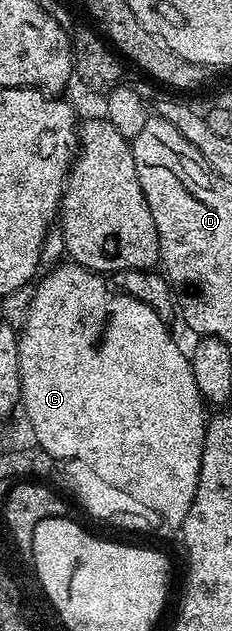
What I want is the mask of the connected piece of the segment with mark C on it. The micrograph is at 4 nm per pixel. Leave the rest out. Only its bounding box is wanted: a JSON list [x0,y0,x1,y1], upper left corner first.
[18,261,208,522]

